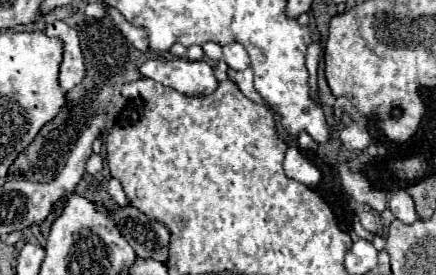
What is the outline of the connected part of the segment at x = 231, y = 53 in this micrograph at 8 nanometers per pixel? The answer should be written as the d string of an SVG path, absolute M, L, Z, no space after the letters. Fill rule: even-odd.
M240 43L224 45L224 61L234 71L244 71L246 67L250 67L250 57L248 57L246 49Z

